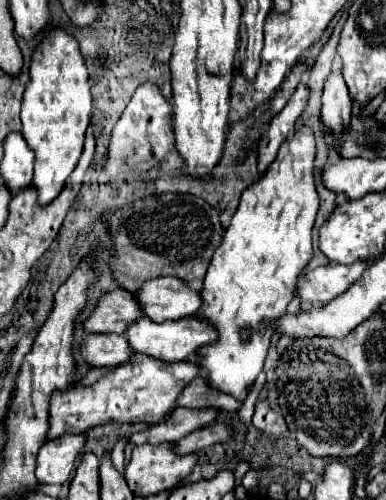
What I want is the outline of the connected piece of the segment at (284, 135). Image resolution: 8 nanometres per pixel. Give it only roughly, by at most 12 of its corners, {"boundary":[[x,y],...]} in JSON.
{"boundary":[[299,83],[209,263],[199,351],[239,401],[313,257],[315,137]]}

